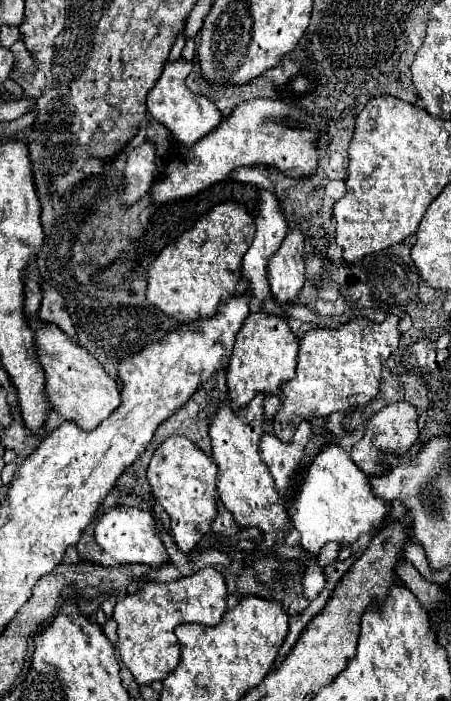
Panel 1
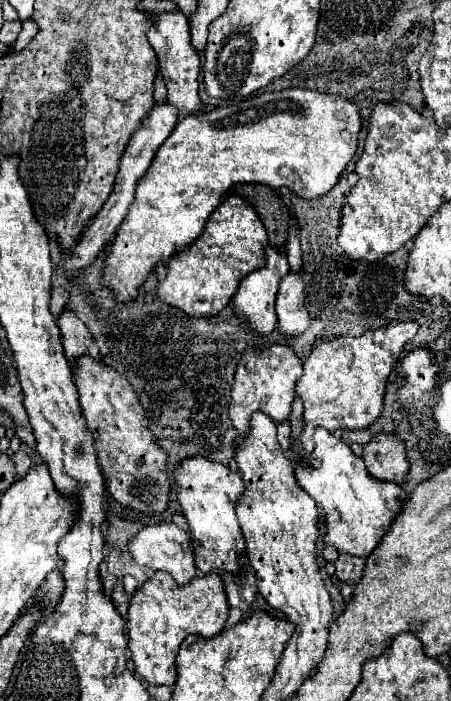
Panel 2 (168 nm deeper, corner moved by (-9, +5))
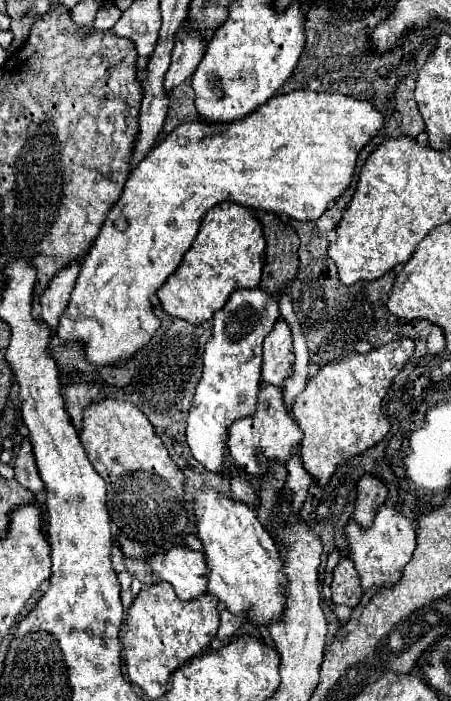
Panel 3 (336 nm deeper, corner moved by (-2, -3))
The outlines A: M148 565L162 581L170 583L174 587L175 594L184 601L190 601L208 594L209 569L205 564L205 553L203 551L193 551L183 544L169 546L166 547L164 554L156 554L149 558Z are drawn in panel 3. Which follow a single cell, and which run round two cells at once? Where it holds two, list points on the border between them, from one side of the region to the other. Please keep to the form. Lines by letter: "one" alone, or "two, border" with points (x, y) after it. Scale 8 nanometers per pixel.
A: one

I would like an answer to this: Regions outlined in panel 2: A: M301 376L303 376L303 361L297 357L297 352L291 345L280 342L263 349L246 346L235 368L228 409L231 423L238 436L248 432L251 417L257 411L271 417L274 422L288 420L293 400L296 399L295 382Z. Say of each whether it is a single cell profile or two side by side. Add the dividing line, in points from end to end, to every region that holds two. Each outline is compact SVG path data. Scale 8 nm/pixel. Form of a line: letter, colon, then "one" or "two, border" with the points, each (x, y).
A: one

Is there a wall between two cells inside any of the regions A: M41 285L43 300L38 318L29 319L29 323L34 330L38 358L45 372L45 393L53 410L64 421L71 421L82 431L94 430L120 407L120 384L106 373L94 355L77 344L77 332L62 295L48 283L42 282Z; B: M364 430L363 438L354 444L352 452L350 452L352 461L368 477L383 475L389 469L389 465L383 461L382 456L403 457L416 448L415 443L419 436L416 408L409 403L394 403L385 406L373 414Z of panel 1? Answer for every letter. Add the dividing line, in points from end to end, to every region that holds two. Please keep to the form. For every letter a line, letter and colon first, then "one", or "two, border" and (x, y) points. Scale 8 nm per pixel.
A: two, border (37, 318), (42, 322), (56, 326), (76, 341)
B: one

